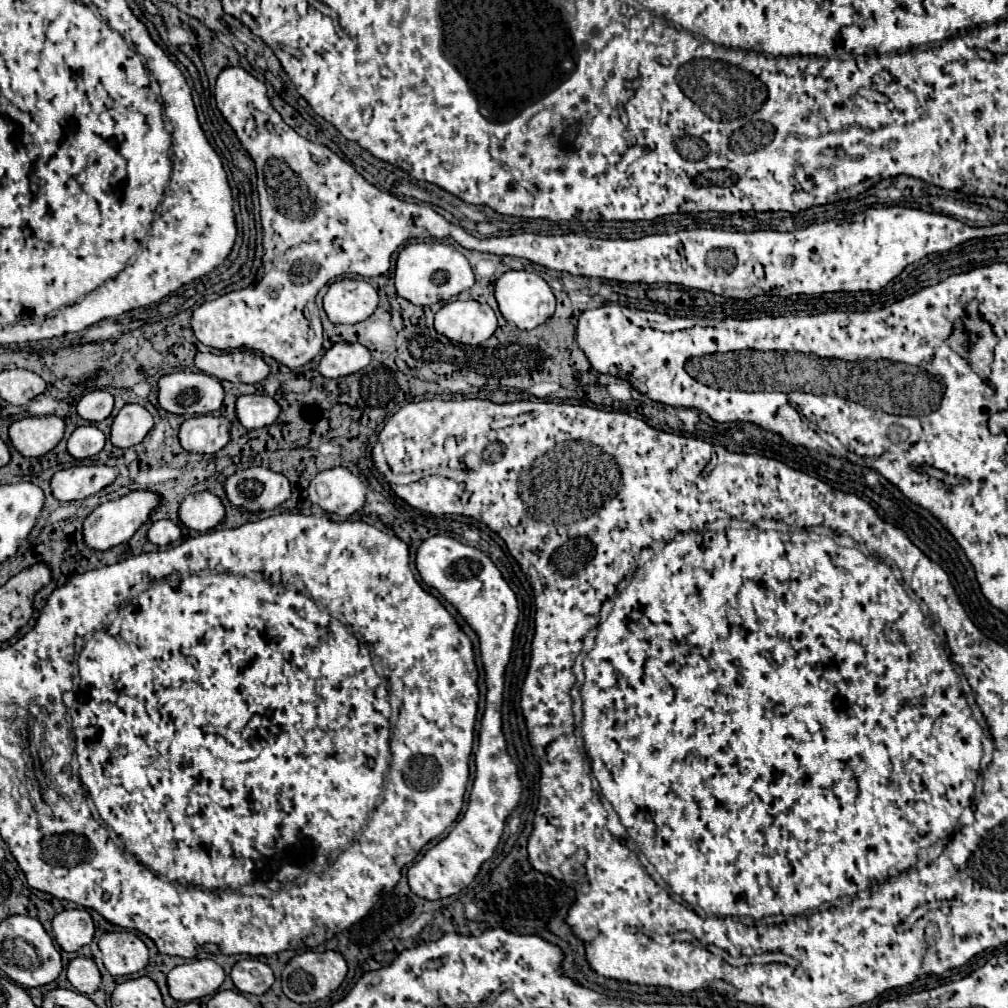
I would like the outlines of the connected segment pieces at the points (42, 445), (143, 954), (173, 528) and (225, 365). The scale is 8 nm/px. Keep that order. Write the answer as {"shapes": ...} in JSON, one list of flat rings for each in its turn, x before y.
{"shapes":[[[43,416,43,418,25,418,9,428,11,444,23,454,31,458,39,458,53,450,65,434,65,422,59,416]],[[107,932,99,938,103,964,111,976,127,976,143,970,149,960,149,950,135,934]],[[157,520,157,522,153,522,153,526,147,532,149,542,153,542,157,546,167,546,167,544,175,542,179,536,181,536,181,530,171,520]],[[245,350,239,352,199,352,195,356,195,366,219,380,243,382,243,384,259,384,269,376,269,366,259,354,251,354]]]}

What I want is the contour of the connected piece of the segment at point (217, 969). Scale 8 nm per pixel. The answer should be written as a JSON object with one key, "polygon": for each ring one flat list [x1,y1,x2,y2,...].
{"polygon":[[195,960,177,966,167,976,169,996,181,1002,191,1002,207,994,215,994,223,984,223,968,213,960]]}

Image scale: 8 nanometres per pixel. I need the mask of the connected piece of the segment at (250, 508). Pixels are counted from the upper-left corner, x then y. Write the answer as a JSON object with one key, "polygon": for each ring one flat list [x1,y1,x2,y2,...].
{"polygon":[[261,466,231,474,225,480,223,490,233,506,247,512,273,510,291,496,289,480,283,474]]}

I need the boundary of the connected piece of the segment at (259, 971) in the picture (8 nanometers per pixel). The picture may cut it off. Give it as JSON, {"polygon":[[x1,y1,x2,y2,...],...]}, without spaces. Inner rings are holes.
{"polygon":[[243,958,233,966,231,980,239,992,259,996,271,988,275,978,267,964,255,960,255,958]]}

